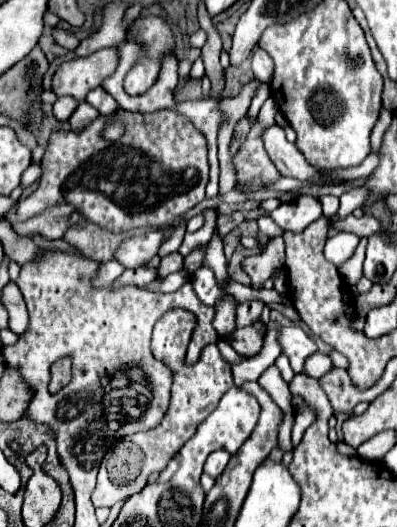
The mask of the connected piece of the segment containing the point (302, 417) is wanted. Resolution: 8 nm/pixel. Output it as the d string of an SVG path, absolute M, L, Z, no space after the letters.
M295 396L293 398L293 410L295 410L295 424L293 424L291 442L293 442L293 448L295 448L301 442L305 430L315 422L317 412L301 396Z

